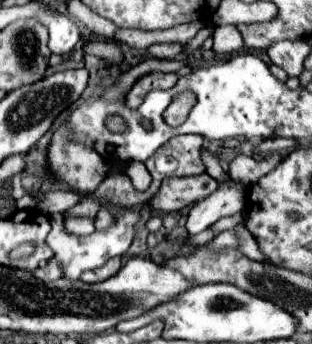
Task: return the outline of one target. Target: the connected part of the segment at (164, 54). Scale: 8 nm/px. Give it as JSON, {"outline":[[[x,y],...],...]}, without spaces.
{"outline":[[[160,43],[160,45],[152,45],[148,53],[156,59],[174,59],[182,53],[182,45],[180,43]]]}

